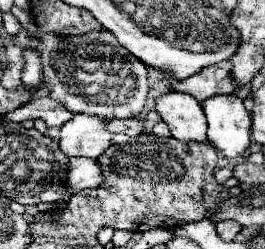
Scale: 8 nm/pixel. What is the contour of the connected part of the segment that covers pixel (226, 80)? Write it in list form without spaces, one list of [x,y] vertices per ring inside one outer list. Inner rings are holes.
[[[224,61],[220,65],[212,65],[208,69],[202,69],[200,73],[172,83],[176,91],[188,93],[196,97],[198,101],[204,101],[214,95],[232,95],[238,91],[236,81],[232,77],[232,63]]]

